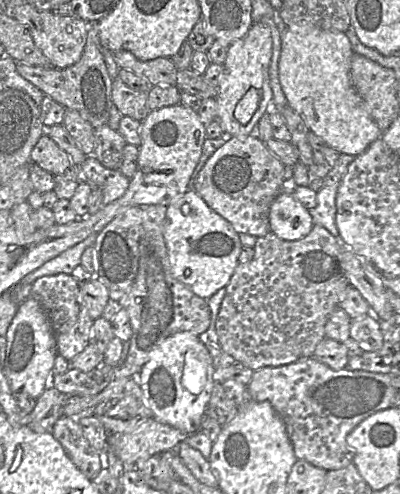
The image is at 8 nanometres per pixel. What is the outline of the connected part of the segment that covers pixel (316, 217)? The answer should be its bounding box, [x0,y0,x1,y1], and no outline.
[309,154,354,243]

